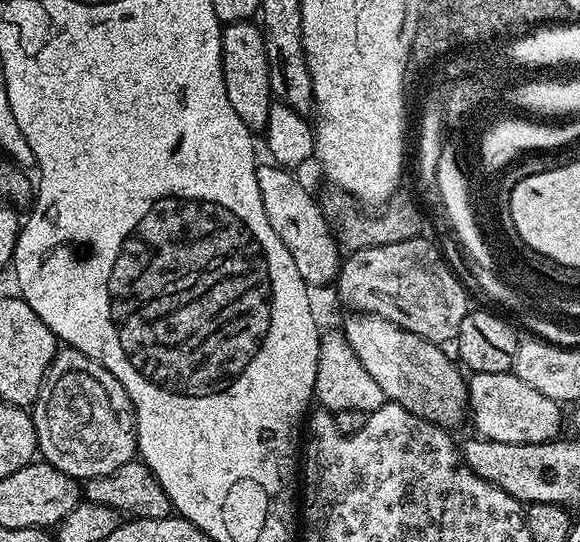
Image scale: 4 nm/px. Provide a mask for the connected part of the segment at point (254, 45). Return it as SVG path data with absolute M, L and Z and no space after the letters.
M252 19L235 20L222 27L221 65L223 86L227 86L227 98L231 101L235 114L239 114L239 118L250 130L264 129L269 108L275 103L275 97L269 90L265 34Z

